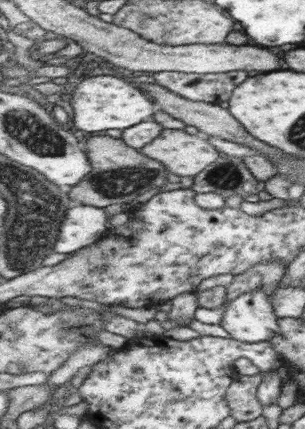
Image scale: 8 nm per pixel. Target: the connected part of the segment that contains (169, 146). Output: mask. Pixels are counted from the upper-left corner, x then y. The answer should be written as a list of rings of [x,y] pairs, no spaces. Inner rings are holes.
[[[163,129],[157,138],[142,146],[140,151],[179,177],[192,177],[201,173],[220,157],[201,135],[190,136],[175,129]]]

